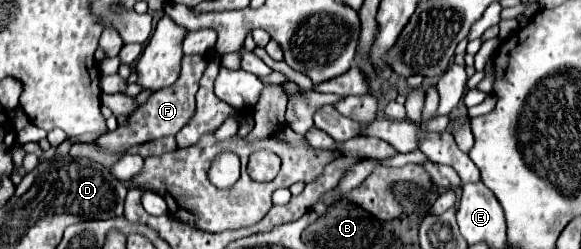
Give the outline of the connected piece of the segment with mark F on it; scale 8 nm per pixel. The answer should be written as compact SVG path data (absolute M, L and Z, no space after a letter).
M186 55L182 59L180 77L174 85L152 93L150 99L134 115L130 115L130 125L128 127L106 133L96 143L100 147L112 151L112 153L122 153L130 145L148 143L148 141L154 141L154 139L160 139L160 137L166 137L166 135L176 135L194 117L194 111L196 111L196 101L194 101L196 85L198 85L198 81L200 81L200 77L206 69L206 59L208 59L206 55Z

